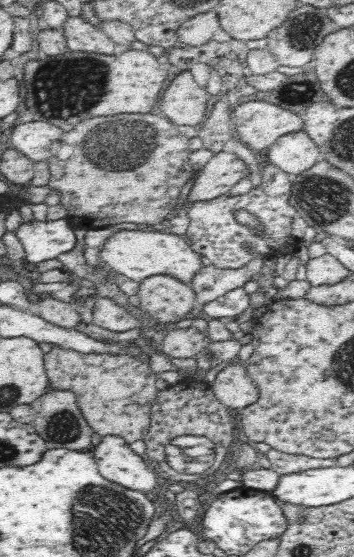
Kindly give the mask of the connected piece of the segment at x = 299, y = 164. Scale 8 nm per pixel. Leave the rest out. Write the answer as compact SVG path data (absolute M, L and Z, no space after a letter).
M302 129L284 134L268 149L269 163L286 173L298 175L318 163L317 143Z

